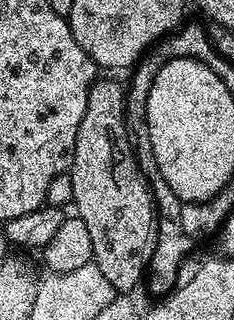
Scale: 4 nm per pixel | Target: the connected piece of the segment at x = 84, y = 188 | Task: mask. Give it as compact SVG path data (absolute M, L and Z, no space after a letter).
M98 79L89 86L87 111L83 111L83 123L79 123L79 135L75 139L73 164L68 170L73 188L71 202L76 216L87 223L87 232L91 234L91 247L93 248L92 262L103 271L103 276L111 283L111 287L121 295L132 294L137 284L142 284L146 276L151 255L155 255L157 242L157 223L153 192L149 190L149 183L145 179L142 166L137 166L133 158L133 149L129 146L131 130L125 120L126 90L117 81L104 81Z

